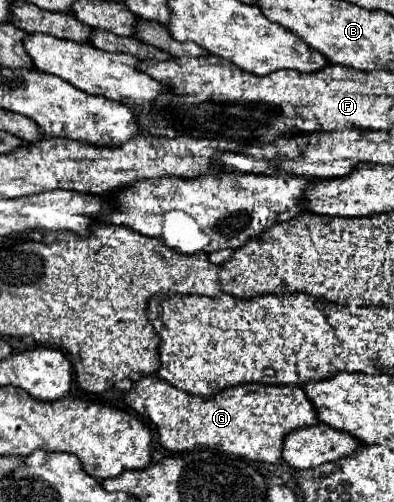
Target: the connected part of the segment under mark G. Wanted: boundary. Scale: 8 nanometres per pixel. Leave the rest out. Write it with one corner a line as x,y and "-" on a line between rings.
149,375
133,383
133,387
125,393
125,403
133,407
139,415
151,419
151,423
157,427
157,433
159,433
159,445
171,453
219,449
229,455
237,455
249,461
263,461
263,463
281,461
281,447
283,447
283,439
287,433
291,433
297,427
309,427
309,425
319,423
311,401
307,399
307,395
303,393
299,385
247,383
247,385
227,387
213,397
201,397
201,395
189,395
185,391
179,391
167,381
157,379
155,375

